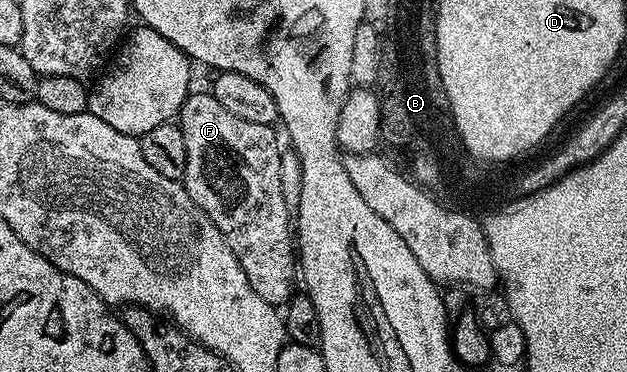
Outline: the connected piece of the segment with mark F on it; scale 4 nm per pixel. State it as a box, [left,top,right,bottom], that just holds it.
[179,93,295,303]

